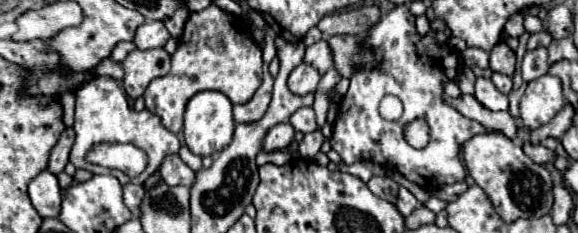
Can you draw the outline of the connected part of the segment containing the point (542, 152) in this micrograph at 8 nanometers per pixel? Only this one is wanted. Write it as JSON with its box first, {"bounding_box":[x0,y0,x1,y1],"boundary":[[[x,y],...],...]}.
{"bounding_box":[523,144,555,164],"boundary":[[[523,144],[523,152],[537,164],[547,164],[555,158],[555,152],[541,144]]]}

